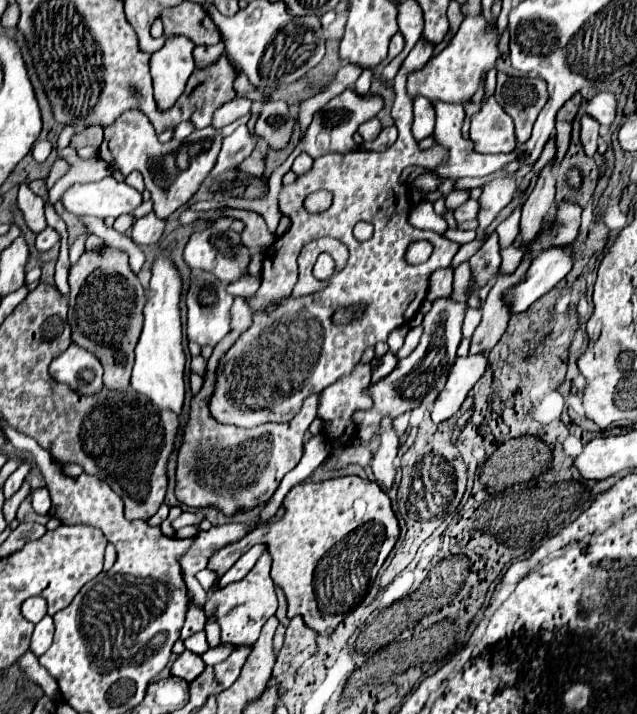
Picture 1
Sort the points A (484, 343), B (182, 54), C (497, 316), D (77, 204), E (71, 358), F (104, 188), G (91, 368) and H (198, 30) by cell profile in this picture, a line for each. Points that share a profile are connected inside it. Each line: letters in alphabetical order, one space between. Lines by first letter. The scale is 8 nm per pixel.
A C
B
D F
E G
H

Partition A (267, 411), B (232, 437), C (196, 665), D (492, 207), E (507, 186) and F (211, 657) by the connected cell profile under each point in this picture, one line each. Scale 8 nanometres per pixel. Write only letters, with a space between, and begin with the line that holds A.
A
B
C
D E
F

